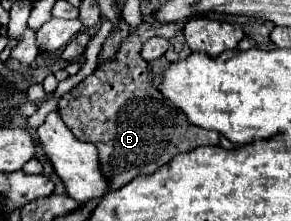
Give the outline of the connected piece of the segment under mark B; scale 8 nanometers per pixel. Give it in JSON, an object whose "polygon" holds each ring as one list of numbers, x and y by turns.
{"polygon":[[143,23,141,27,131,29,131,35,127,37,127,41,123,41,123,45,117,51,117,57,113,61,97,67,93,75,85,77,77,87,67,91,59,99,59,115,61,115,63,123,73,131,73,135,79,141,91,141,97,145,101,171,109,185,109,191,115,191,115,189,127,185,137,175,155,173,161,165,169,163,179,153,187,153,199,145,217,145,219,143,219,133,191,125,187,121,185,113,177,105,167,101,167,97,163,97,163,93,159,93,159,87,153,83,153,73,151,73,147,61,143,61,139,55,143,41,155,36,168,40,182,32,183,28,184,23,169,23,158,28,153,27,151,23]]}

